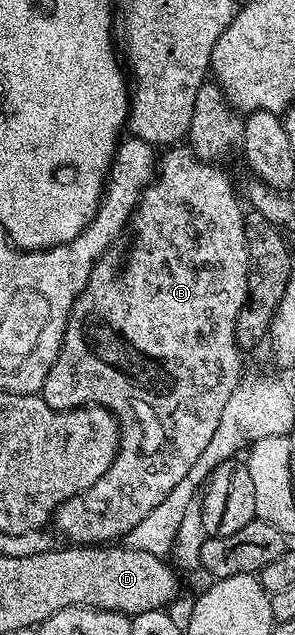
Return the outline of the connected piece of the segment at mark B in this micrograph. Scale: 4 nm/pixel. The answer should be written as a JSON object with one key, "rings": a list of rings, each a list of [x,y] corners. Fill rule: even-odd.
{"rings":[[[171,146],[162,153],[157,164],[157,175],[151,181],[151,185],[139,198],[139,204],[135,208],[135,213],[131,215],[131,222],[127,225],[121,239],[112,244],[107,249],[106,254],[93,266],[93,274],[85,286],[85,290],[80,296],[75,297],[75,305],[71,311],[71,317],[67,320],[67,329],[63,335],[63,349],[57,354],[53,366],[43,383],[41,393],[43,401],[53,410],[67,412],[70,408],[84,408],[86,404],[99,404],[107,408],[119,424],[119,449],[115,455],[115,461],[81,494],[69,498],[59,508],[56,508],[53,517],[54,531],[64,536],[64,541],[75,546],[97,546],[106,542],[115,542],[118,538],[126,537],[127,533],[133,531],[189,474],[193,462],[201,458],[205,451],[205,446],[213,438],[213,433],[217,430],[217,422],[221,422],[221,414],[225,410],[225,402],[229,402],[229,394],[238,386],[243,372],[244,353],[239,347],[235,331],[237,330],[237,314],[241,314],[243,305],[247,302],[247,267],[249,266],[249,254],[245,246],[245,226],[243,217],[245,215],[244,205],[241,198],[235,194],[235,188],[231,185],[231,180],[222,172],[218,163],[210,160],[203,160],[195,155],[187,146]]]}

